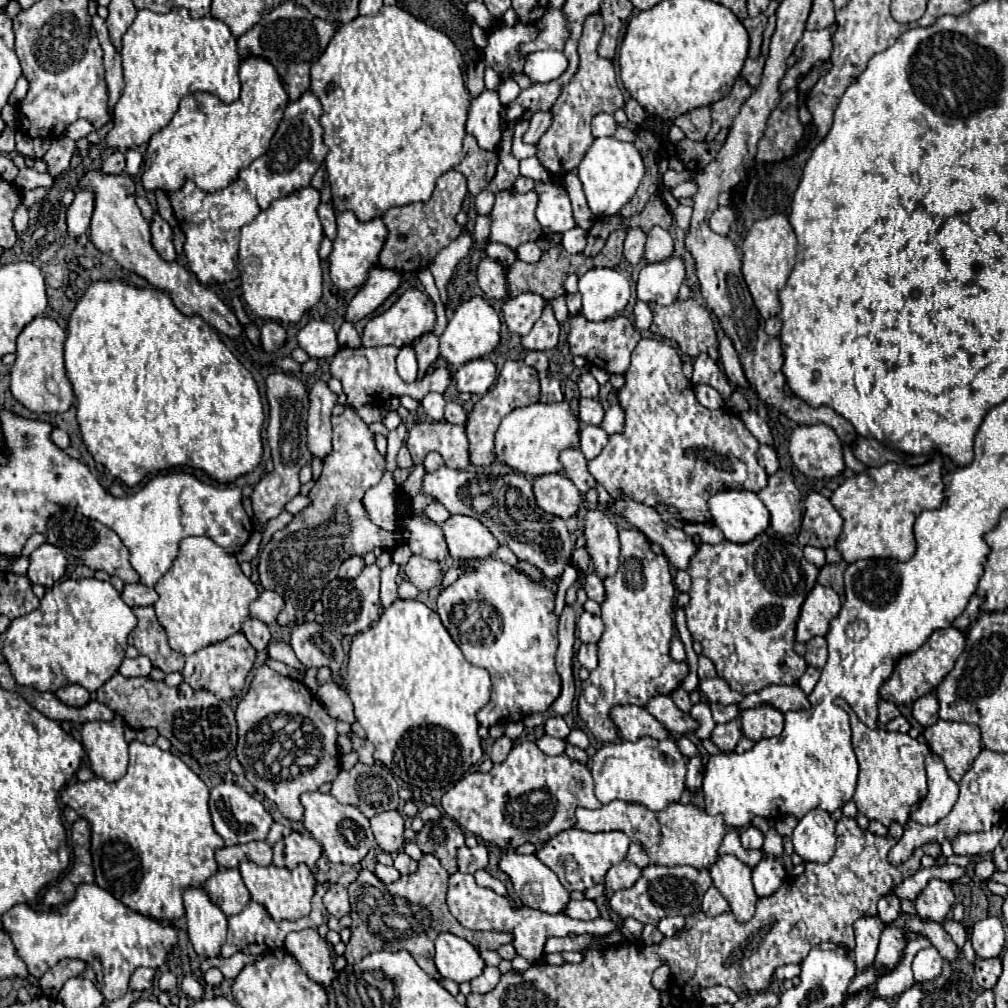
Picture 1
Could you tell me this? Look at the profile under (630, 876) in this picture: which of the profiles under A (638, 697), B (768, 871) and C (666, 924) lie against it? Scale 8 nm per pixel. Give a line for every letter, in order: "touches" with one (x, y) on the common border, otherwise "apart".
A: apart
B: apart
C: apart

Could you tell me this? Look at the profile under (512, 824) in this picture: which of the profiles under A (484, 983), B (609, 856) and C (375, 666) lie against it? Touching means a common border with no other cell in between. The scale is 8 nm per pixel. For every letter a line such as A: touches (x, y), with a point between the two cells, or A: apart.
A: apart
B: touches (554, 836)
C: touches (459, 779)

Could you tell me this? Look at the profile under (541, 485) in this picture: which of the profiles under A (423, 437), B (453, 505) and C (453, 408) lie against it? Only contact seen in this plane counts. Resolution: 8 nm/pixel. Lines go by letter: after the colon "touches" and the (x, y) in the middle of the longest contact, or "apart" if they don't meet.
A: apart
B: touches (543, 509)
C: apart

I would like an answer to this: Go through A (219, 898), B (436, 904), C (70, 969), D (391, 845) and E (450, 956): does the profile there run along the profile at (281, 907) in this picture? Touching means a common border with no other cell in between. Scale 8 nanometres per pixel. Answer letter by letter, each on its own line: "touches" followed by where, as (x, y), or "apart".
A: touches (244, 882)
B: apart
C: apart
D: apart
E: apart

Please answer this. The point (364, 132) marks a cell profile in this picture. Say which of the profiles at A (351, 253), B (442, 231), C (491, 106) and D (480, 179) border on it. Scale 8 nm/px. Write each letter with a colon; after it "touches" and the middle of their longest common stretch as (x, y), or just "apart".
A: touches (356, 216)
B: touches (418, 201)
C: touches (467, 116)
D: touches (463, 151)

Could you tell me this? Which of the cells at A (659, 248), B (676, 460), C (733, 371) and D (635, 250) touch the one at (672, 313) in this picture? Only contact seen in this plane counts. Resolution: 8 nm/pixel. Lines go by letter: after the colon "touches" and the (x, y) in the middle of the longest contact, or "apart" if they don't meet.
A: apart
B: touches (669, 341)
C: touches (717, 349)
D: apart

